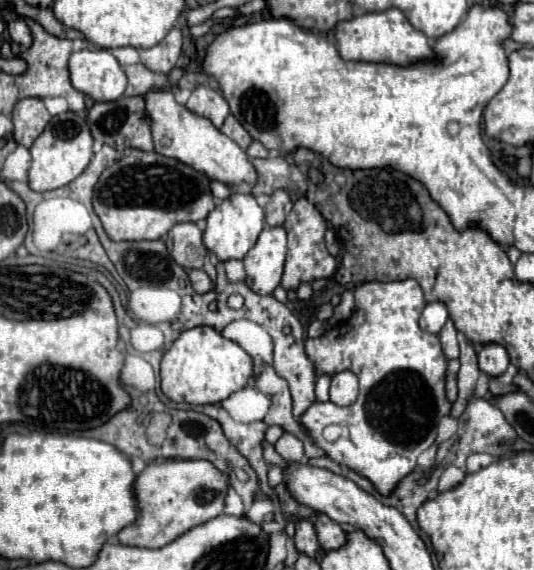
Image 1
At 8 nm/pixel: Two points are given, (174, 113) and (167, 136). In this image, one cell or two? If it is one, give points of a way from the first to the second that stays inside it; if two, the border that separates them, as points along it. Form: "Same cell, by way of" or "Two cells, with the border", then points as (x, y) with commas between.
Same cell, by way of (174, 125)

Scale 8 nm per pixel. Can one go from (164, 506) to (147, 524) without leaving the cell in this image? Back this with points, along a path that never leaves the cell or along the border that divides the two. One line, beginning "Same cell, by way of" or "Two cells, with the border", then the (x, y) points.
Same cell, by way of (154, 513)

